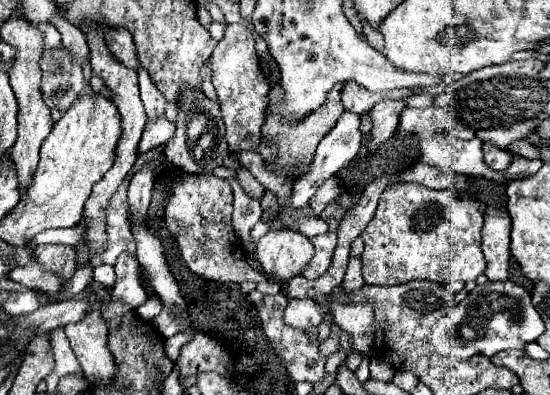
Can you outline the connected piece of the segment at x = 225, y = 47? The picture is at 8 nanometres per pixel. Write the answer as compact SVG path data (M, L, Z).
M228 24L224 38L218 42L218 46L214 48L214 52L210 56L210 68L212 68L212 84L214 84L214 88L218 92L218 98L220 98L222 120L226 124L228 148L232 152L252 150L260 142L260 126L266 120L266 114L262 114L262 112L266 110L266 104L268 104L268 90L270 90L270 86L264 80L262 70L258 66L258 56L254 52L254 36L252 36L250 28L246 28L244 24Z

